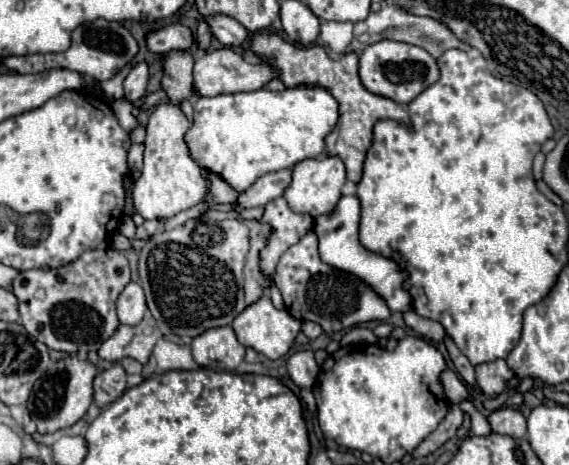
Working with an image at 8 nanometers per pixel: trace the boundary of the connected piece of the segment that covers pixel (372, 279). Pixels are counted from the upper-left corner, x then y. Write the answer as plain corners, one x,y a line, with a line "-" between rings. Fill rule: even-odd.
341,196
331,214
321,214
319,218
315,218
313,232
319,238
319,256
329,266
335,266
337,270
347,270
349,274
363,278
363,282
367,282
375,290
375,294
379,294
387,302
391,312
409,310
411,296
407,290
403,290
403,272
397,268
397,264
389,258
365,250
359,244
359,214
361,214
359,200
355,196

